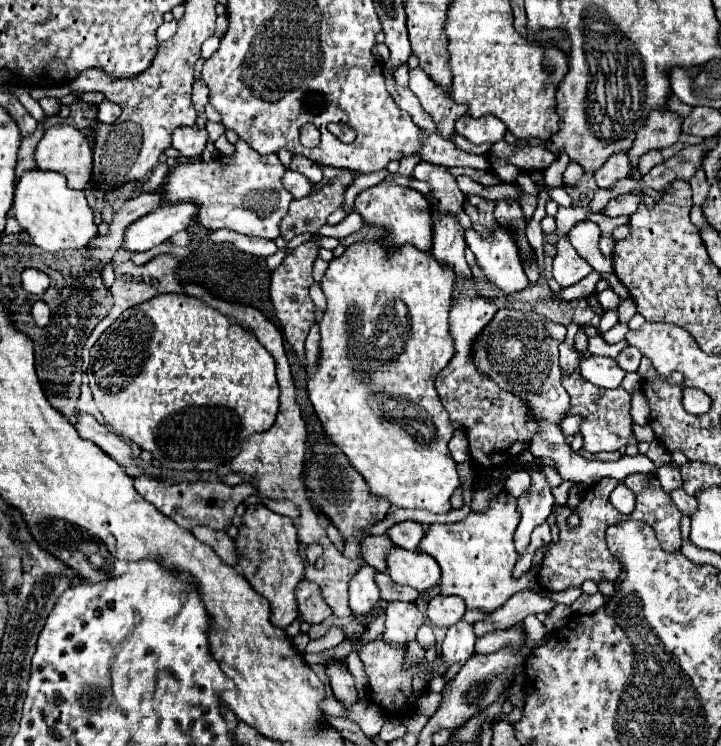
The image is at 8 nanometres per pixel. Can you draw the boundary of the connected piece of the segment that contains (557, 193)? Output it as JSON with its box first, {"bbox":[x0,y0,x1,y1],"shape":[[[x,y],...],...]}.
{"bbox":[549,186,573,208],"shape":[[[563,186],[549,190],[549,196],[551,196],[551,200],[555,200],[559,206],[565,206],[565,208],[571,208],[571,206],[573,206],[573,198],[567,194],[567,190],[565,190]]]}

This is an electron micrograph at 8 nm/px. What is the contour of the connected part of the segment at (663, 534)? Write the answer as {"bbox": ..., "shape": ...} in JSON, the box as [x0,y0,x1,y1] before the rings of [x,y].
{"bbox":[623,474,681,552],"shape":[[[629,474],[623,484],[637,496],[635,510],[629,520],[641,520],[653,526],[663,550],[679,552],[681,548],[681,512],[675,508],[671,496],[663,492],[655,474]]]}

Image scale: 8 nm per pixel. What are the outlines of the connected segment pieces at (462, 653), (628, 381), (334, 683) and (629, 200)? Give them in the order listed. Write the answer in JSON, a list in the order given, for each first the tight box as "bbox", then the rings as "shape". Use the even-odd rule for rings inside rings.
[{"bbox":[441,622,477,670],"shape":[[[457,622],[447,630],[447,636],[441,644],[441,658],[445,668],[449,670],[453,664],[465,664],[473,656],[477,636],[473,634],[471,624]]]},{"bbox":[621,372,642,394],"shape":[[[637,372],[627,373],[621,386],[629,393],[633,394],[641,390],[642,378]]]},{"bbox":[327,660,359,706],"shape":[[[337,660],[329,662],[327,664],[327,674],[329,674],[329,680],[331,680],[331,688],[333,688],[339,702],[349,706],[349,704],[359,700],[355,684],[353,684],[353,676],[349,674],[345,662],[337,662]]]},{"bbox":[603,194,643,216],"shape":[[[623,194],[623,196],[617,196],[613,198],[605,208],[603,208],[603,214],[605,216],[621,216],[621,214],[633,214],[639,204],[643,204],[643,198],[637,196],[637,194]]]}]

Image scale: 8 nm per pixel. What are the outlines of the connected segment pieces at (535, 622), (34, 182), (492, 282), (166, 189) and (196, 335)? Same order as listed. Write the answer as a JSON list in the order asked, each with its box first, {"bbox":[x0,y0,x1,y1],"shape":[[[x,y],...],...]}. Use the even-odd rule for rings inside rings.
[{"bbox":[523,614,547,646],"shape":[[[535,614],[527,616],[527,620],[523,620],[523,624],[525,624],[525,628],[527,628],[529,642],[531,642],[533,646],[539,646],[539,644],[543,644],[543,642],[547,640],[547,630],[545,630],[543,622],[541,622]]]},{"bbox":[11,168,97,252],"shape":[[[39,168],[27,170],[21,176],[21,182],[15,186],[11,212],[19,226],[33,238],[33,244],[47,252],[85,248],[97,234],[93,210],[89,208],[83,190],[71,190],[65,182],[65,176],[59,172],[43,172]]]},{"bbox":[467,228,527,294],"shape":[[[473,228],[467,230],[467,246],[477,258],[477,266],[483,270],[491,290],[503,294],[515,294],[527,288],[527,276],[523,272],[519,252],[505,228],[497,228],[491,238],[481,238]]]},{"bbox":[163,140,293,240],"shape":[[[239,140],[235,144],[235,154],[229,156],[229,158],[227,156],[219,156],[219,158],[213,158],[209,162],[195,160],[195,162],[179,164],[175,170],[171,170],[171,174],[163,182],[163,194],[165,194],[167,202],[187,202],[189,200],[189,202],[199,204],[197,220],[207,230],[229,228],[229,230],[235,230],[239,234],[275,240],[279,236],[279,222],[287,214],[289,202],[293,200],[293,196],[281,184],[281,176],[283,176],[285,170],[287,168],[279,162],[277,154],[261,156],[249,144],[243,144],[243,140]]]},{"bbox":[89,294,279,472],"shape":[[[157,294],[155,298],[137,304],[129,310],[125,310],[95,342],[91,348],[91,364],[89,364],[89,386],[95,398],[97,408],[101,410],[105,424],[115,428],[123,438],[135,442],[141,450],[149,450],[153,458],[157,458],[165,468],[169,470],[197,470],[197,472],[209,472],[217,466],[231,462],[243,444],[243,440],[255,432],[263,432],[271,428],[275,422],[277,410],[279,410],[279,386],[275,380],[275,360],[271,354],[259,344],[255,334],[239,324],[231,324],[227,316],[223,316],[219,310],[211,308],[209,304],[203,304],[203,300],[189,296],[189,294]]]}]

